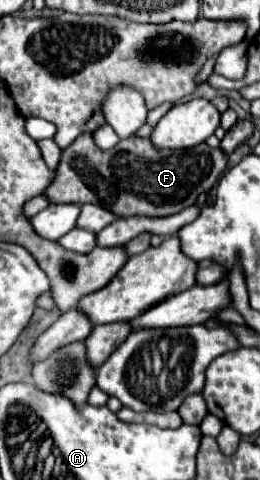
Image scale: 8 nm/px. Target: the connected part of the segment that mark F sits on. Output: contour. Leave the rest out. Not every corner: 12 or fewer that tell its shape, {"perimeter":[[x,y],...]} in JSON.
{"perimeter":[[128,137],[62,151],[50,203],[170,217],[210,191],[228,155]]}

